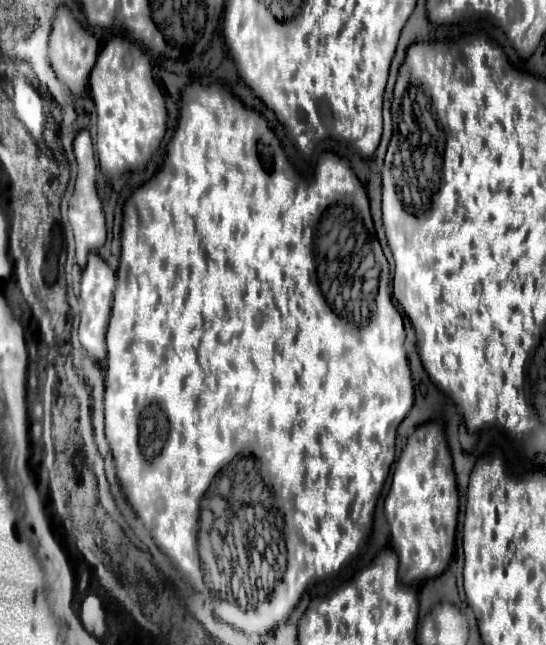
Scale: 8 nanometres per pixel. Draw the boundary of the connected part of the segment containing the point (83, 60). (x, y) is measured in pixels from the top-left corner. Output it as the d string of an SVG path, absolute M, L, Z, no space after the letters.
M60 4L60 8L56 8L48 48L50 48L50 64L56 72L56 76L66 84L66 88L72 94L86 92L88 76L90 76L90 70L96 64L96 56L98 56L98 40L74 18L74 14L68 10L66 4Z

